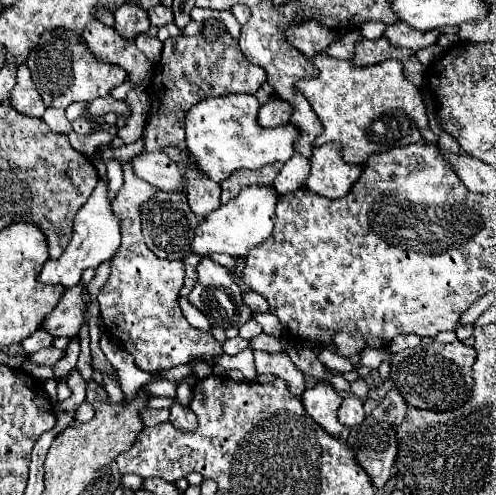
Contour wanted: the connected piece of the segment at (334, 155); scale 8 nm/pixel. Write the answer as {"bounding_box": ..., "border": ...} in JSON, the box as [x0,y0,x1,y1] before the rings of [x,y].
{"bounding_box":[305,143,361,199],"border":[[[325,143],[313,149],[311,171],[305,179],[307,189],[327,199],[339,199],[349,193],[351,185],[359,179],[361,167],[347,165],[341,159],[341,147],[337,143]]]}

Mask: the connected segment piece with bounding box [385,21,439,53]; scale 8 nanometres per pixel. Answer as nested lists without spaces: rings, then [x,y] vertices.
[[[393,23],[385,29],[385,37],[389,39],[389,45],[393,47],[407,47],[413,53],[417,53],[419,49],[425,49],[433,43],[437,43],[439,31],[417,31],[413,27],[407,27],[405,23]]]

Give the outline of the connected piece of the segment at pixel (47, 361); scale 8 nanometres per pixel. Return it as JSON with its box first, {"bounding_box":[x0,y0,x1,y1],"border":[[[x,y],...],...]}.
{"bounding_box":[27,347,63,365],"border":[[[47,347],[47,349],[41,349],[37,353],[27,355],[27,359],[31,363],[37,363],[37,365],[55,365],[61,357],[63,357],[63,351],[55,349],[55,347]]]}

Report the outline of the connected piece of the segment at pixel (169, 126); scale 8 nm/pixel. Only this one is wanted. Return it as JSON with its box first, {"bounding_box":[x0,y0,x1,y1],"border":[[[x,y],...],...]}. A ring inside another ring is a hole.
{"bounding_box":[145,33,267,151],"border":[[[229,33],[205,41],[201,35],[195,37],[175,37],[163,43],[163,55],[155,65],[153,73],[153,87],[155,95],[151,103],[159,103],[151,107],[147,125],[145,125],[145,151],[161,151],[165,145],[175,145],[183,151],[185,147],[185,113],[199,101],[211,95],[229,95],[229,93],[245,93],[251,89],[255,93],[261,83],[267,79],[265,71],[245,59],[239,45],[233,41]]]}

